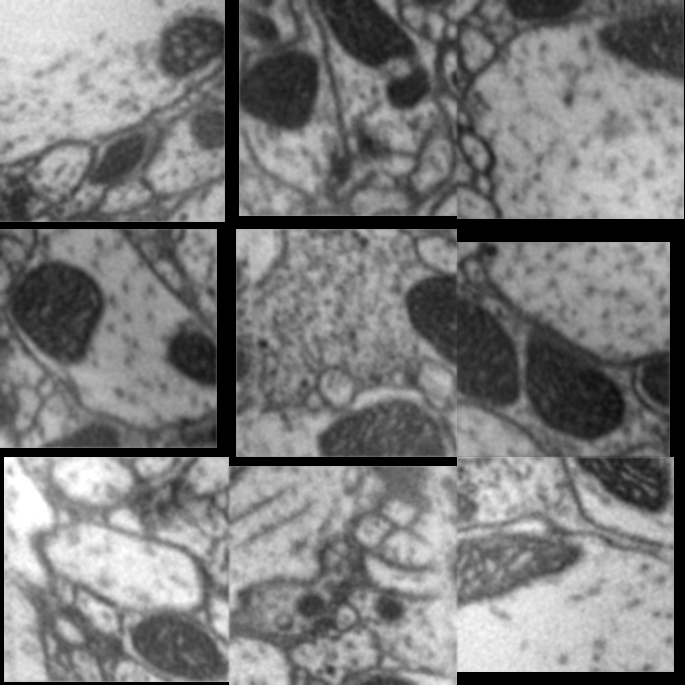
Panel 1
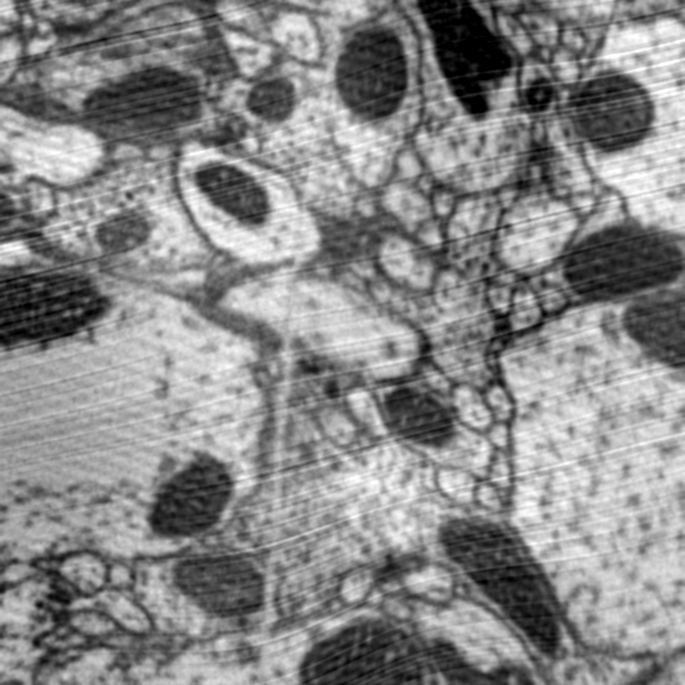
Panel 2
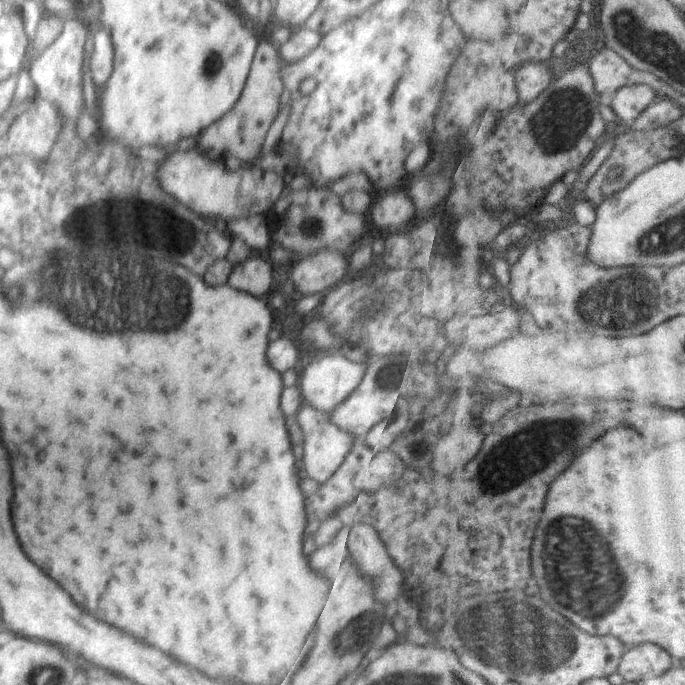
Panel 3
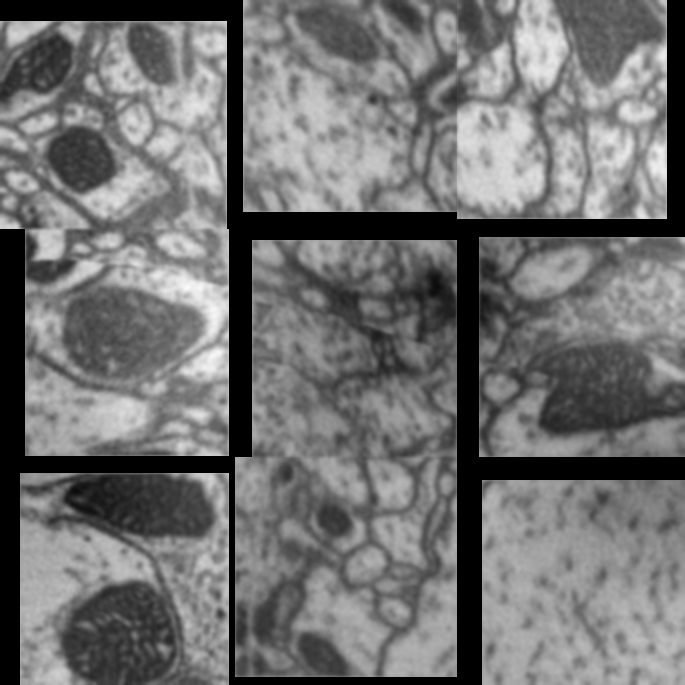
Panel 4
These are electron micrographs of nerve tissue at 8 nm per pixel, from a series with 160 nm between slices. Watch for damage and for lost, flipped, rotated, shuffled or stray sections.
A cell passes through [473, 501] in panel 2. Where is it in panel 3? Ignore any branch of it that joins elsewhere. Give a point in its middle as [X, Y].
[324, 445]

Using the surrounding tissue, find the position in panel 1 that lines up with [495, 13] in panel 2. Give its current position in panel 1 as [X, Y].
[394, 1]

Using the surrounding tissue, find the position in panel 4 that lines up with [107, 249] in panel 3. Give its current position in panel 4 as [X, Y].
[599, 345]

